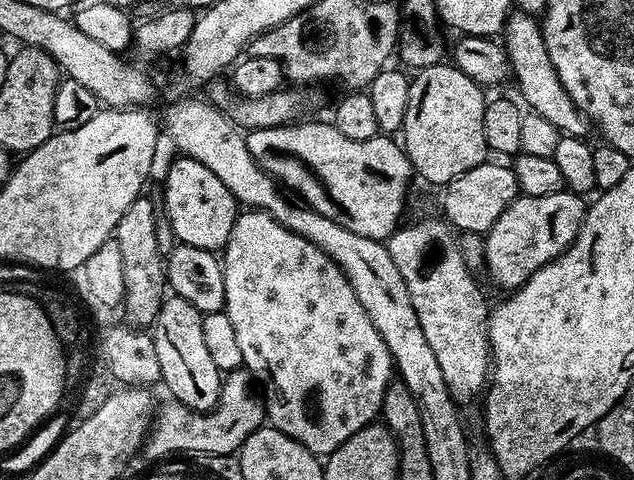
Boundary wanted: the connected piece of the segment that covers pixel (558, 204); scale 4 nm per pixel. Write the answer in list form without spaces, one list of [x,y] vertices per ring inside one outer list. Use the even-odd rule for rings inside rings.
[[[570,190],[544,196],[516,196],[485,236],[485,272],[491,275],[492,282],[506,290],[520,288],[541,266],[570,248],[579,227],[585,223],[583,200],[582,195]]]

